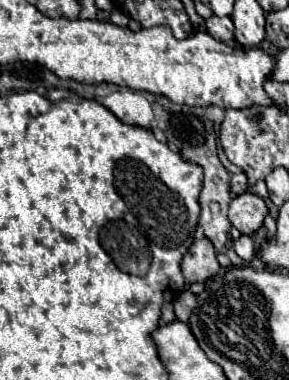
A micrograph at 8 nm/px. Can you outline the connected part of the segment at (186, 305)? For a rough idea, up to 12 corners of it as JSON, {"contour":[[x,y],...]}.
{"contour":[[183,291],[175,301],[175,317],[189,321],[195,295]]}

